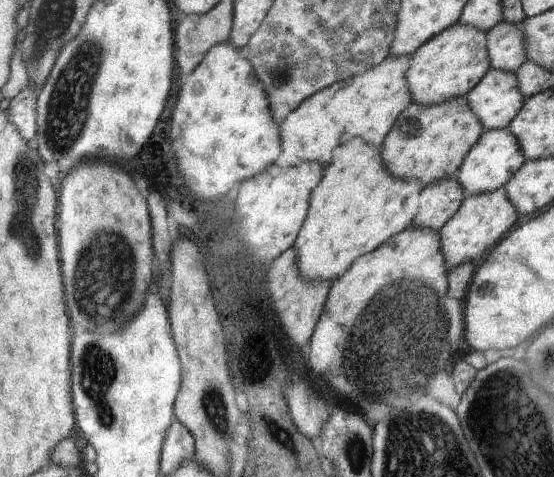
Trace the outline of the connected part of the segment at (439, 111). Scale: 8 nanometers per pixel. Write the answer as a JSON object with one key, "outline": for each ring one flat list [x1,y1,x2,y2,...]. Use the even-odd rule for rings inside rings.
{"outline":[[467,95,440,105,423,105,414,100,388,131,386,140,380,146,382,159,393,175,414,177,425,185,434,185,436,181,457,174,464,157,478,144,487,129,479,115,471,109]]}

